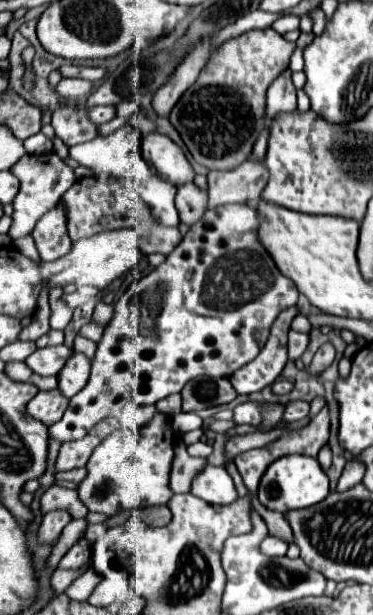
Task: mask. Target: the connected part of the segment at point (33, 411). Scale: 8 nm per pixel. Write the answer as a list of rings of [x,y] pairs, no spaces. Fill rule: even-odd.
[[[51,389],[51,391],[39,391],[27,405],[27,411],[31,417],[51,425],[57,419],[61,419],[61,415],[65,413],[69,405],[69,399],[59,391],[59,389]]]

